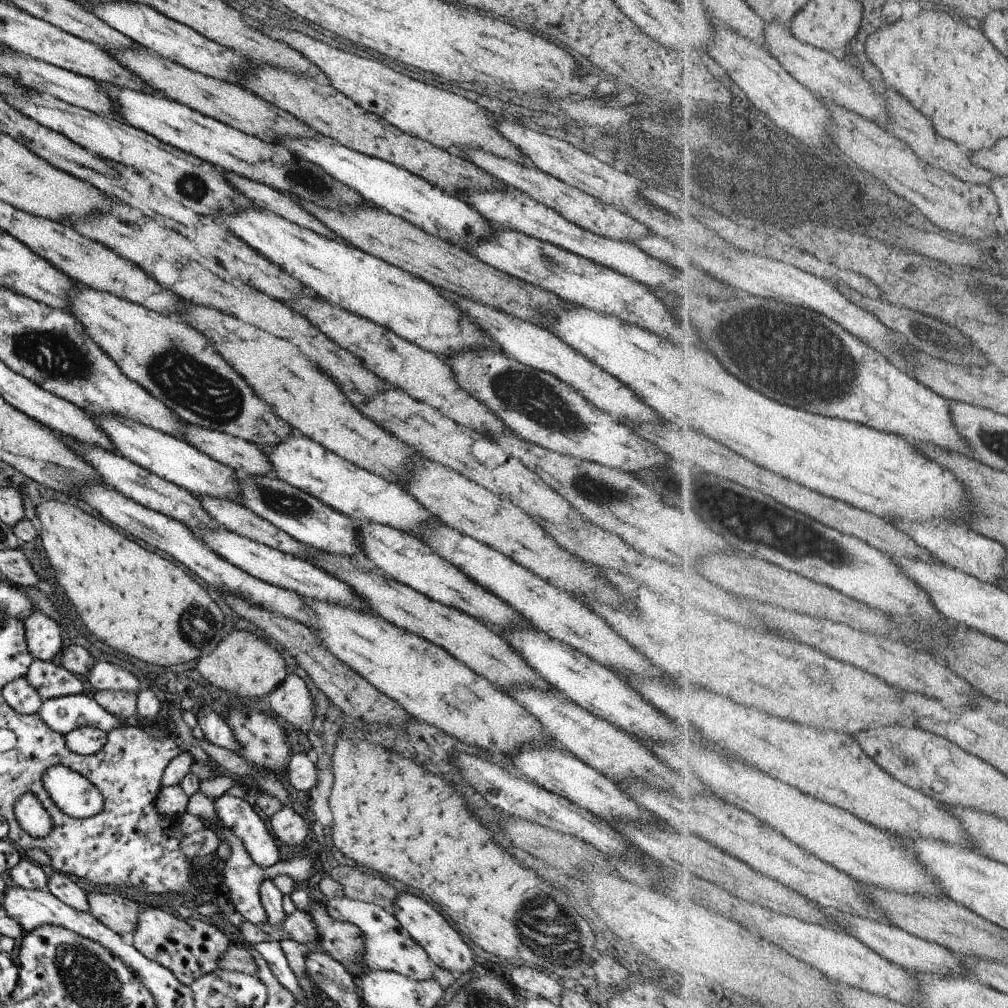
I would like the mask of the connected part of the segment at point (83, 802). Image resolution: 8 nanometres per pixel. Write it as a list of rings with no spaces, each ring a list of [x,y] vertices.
[[[62,764],[48,766],[40,781],[53,804],[71,818],[89,818],[103,811],[103,798],[93,784]]]

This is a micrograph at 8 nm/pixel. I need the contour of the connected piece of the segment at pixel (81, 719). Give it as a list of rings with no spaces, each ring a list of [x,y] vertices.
[[[89,691],[44,700],[37,714],[47,727],[62,735],[82,726],[107,732],[120,725],[119,718],[101,708]]]

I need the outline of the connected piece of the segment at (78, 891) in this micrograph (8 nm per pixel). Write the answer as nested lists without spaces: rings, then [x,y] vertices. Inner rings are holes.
[[[48,871],[45,889],[72,909],[88,912],[85,892],[69,879],[68,874]]]

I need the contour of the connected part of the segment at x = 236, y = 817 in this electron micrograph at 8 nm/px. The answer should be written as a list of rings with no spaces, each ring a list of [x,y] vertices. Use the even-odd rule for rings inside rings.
[[[225,792],[214,800],[214,807],[219,822],[241,841],[256,865],[264,869],[279,861],[279,852],[263,820],[241,794]]]

